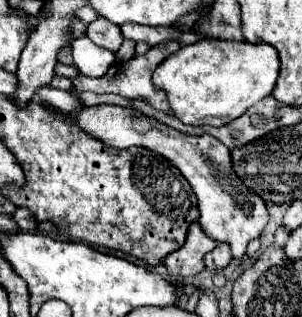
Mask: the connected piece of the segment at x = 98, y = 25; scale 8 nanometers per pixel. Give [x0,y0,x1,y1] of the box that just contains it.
[86,17,124,53]

